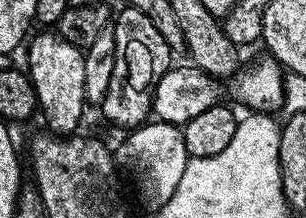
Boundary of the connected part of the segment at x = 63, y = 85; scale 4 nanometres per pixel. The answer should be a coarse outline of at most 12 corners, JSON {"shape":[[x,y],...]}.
{"shape":[[34,33],[27,73],[40,117],[69,136],[87,103],[82,50]]}

